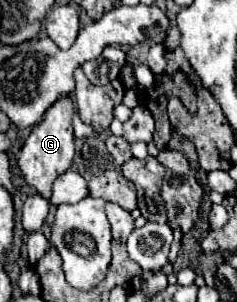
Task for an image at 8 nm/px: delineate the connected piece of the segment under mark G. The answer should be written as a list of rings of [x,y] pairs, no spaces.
[[[70,95],[60,97],[46,113],[44,119],[32,129],[28,139],[22,145],[18,167],[30,187],[34,187],[42,197],[50,199],[52,183],[58,175],[66,173],[72,165],[74,157],[74,133],[72,133],[72,115],[74,115],[74,101]]]

